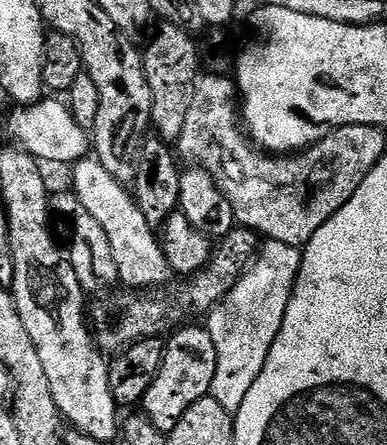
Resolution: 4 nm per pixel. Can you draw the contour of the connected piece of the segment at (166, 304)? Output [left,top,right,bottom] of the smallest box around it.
[90,226,261,354]

